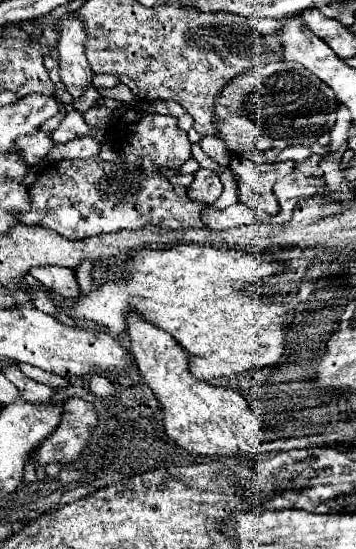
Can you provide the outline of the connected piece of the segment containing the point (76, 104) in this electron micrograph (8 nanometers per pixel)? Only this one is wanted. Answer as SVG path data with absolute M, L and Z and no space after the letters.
M89 87L79 99L73 101L73 109L79 111L79 113L85 113L87 109L95 107L95 105L99 103L99 99L101 99L101 95L97 93L97 89L95 89L95 87Z

